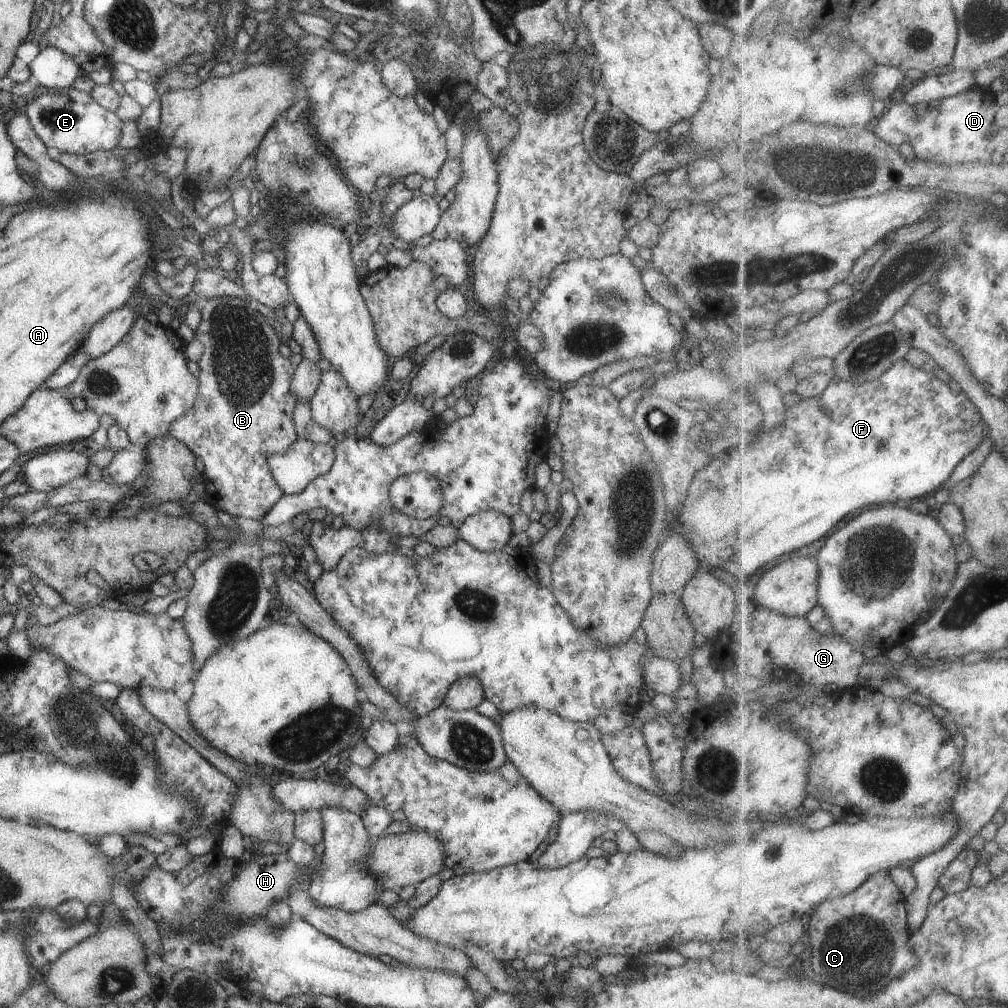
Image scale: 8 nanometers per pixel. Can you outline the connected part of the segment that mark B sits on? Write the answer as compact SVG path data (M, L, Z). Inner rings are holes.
M216 297L211 298L204 303L204 307L201 312L201 321L198 328L195 330L195 338L198 339L204 346L204 352L198 366L200 369L199 376L197 377L199 382L197 399L194 401L193 407L190 408L184 416L177 418L173 423L169 424L168 435L174 437L176 440L183 442L195 456L200 456L204 463L204 471L202 473L202 481L205 484L205 499L206 507L214 508L215 510L222 510L222 512L229 513L233 518L260 521L261 518L280 500L280 497L284 494L281 492L281 488L276 484L269 466L267 465L267 459L278 454L284 454L287 448L296 440L297 432L293 421L293 410L297 403L295 394L291 391L291 378L293 375L294 367L290 363L290 360L281 355L279 346L282 343L282 338L277 335L275 328L267 321L266 317L262 313L258 312L255 308L252 308L246 304L244 299L235 299L230 297Z

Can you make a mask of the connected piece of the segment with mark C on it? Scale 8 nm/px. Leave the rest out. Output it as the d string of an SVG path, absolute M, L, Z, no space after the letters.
M880 871L852 894L822 903L811 920L809 934L812 951L808 968L818 973L826 985L860 996L877 995L885 991L898 975L904 975L914 967L919 968L921 958L911 944L913 932L909 927L907 897L890 871Z

